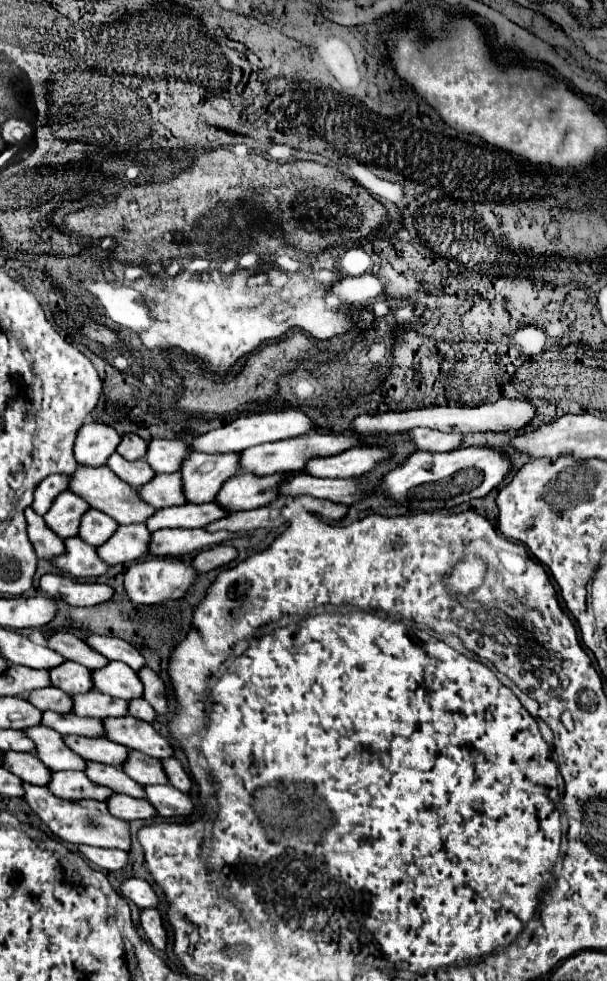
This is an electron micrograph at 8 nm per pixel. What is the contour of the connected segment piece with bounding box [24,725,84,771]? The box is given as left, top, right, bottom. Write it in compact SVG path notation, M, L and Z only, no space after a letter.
M34 725L30 729L24 729L26 737L30 737L36 745L36 757L50 769L50 771L64 771L64 769L84 769L84 759L78 757L76 753L72 753L64 741L62 741L62 735L50 727L44 727L44 725Z

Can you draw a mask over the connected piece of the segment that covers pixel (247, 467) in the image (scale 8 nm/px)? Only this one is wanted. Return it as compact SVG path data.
M306 433L302 437L294 439L282 439L274 443L262 443L256 447L248 447L240 453L240 471L266 477L274 473L290 473L290 471L302 471L302 463L306 463L306 457L312 457L314 453L328 455L328 453L342 453L342 449L350 449L354 445L366 445L364 441L356 437L346 437L346 435L320 435L320 433Z

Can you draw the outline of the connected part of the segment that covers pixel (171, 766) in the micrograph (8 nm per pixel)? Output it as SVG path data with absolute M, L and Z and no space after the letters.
M168 757L168 759L162 759L162 767L164 767L164 773L170 781L172 787L180 789L180 791L190 791L190 777L186 775L186 771L182 769L180 761L176 761L174 757Z

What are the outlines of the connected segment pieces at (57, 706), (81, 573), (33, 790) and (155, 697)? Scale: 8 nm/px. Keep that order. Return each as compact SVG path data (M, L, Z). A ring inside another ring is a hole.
M56 687L34 689L26 701L36 705L40 711L54 711L54 713L68 713L70 711L70 695L62 693Z
M70 537L64 541L66 551L58 557L52 557L50 563L68 573L76 579L88 579L88 577L100 577L106 573L108 565L96 555L96 549L92 545L86 545L80 537Z
M22 785L24 801L30 809L48 825L48 829L66 843L84 843L92 847L108 847L108 849L130 849L130 831L126 821L118 821L106 813L106 803L100 801L84 801L84 805L76 801L62 801L54 797L48 789L38 785Z
M146 665L138 671L138 677L144 685L142 697L156 709L156 713L166 713L166 697L164 697L162 679L154 671L150 671Z

